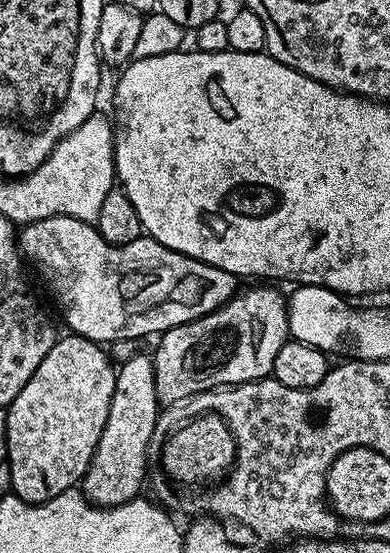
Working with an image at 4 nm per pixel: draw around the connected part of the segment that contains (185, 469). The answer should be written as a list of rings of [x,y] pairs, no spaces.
[[[203,414],[168,436],[159,454],[168,479],[177,484],[197,484],[222,479],[234,464],[235,452],[235,438],[227,422],[215,414]]]

